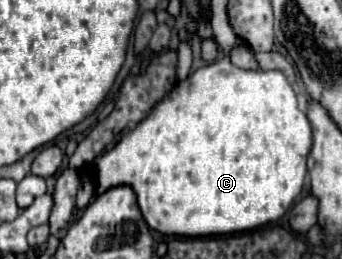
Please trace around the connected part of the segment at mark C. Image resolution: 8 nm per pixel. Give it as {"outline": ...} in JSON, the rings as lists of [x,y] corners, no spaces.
{"outline":[[[228,57],[214,61],[210,65],[204,65],[196,69],[188,79],[178,83],[172,93],[164,97],[162,103],[158,103],[152,113],[140,121],[132,131],[128,131],[122,141],[110,149],[108,153],[100,155],[96,159],[96,171],[98,171],[98,193],[116,187],[116,185],[130,185],[134,187],[138,195],[138,207],[146,219],[146,223],[166,235],[186,235],[186,237],[202,237],[202,235],[226,235],[226,233],[238,233],[238,231],[248,231],[256,229],[260,225],[278,221],[294,203],[294,199],[300,195],[304,177],[306,177],[306,155],[310,153],[310,143],[312,143],[312,129],[308,123],[308,117],[304,111],[298,107],[296,93],[288,79],[282,75],[282,71],[263,71],[258,65],[258,71],[246,71],[238,69],[230,63]]]}

